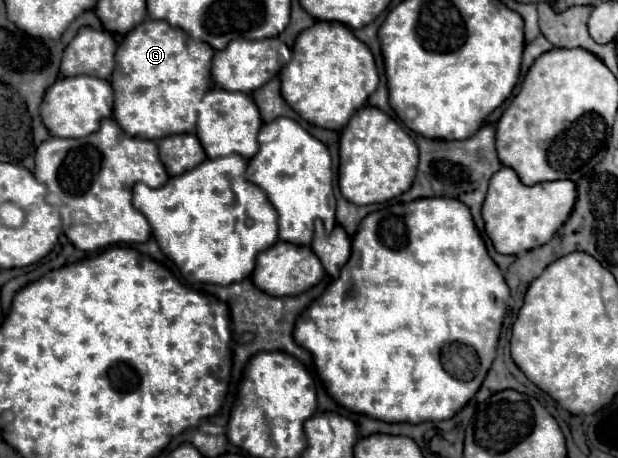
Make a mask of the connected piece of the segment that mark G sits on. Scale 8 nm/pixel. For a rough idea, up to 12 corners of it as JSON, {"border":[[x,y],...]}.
{"border":[[144,20],[116,52],[114,120],[194,132],[214,50]]}

